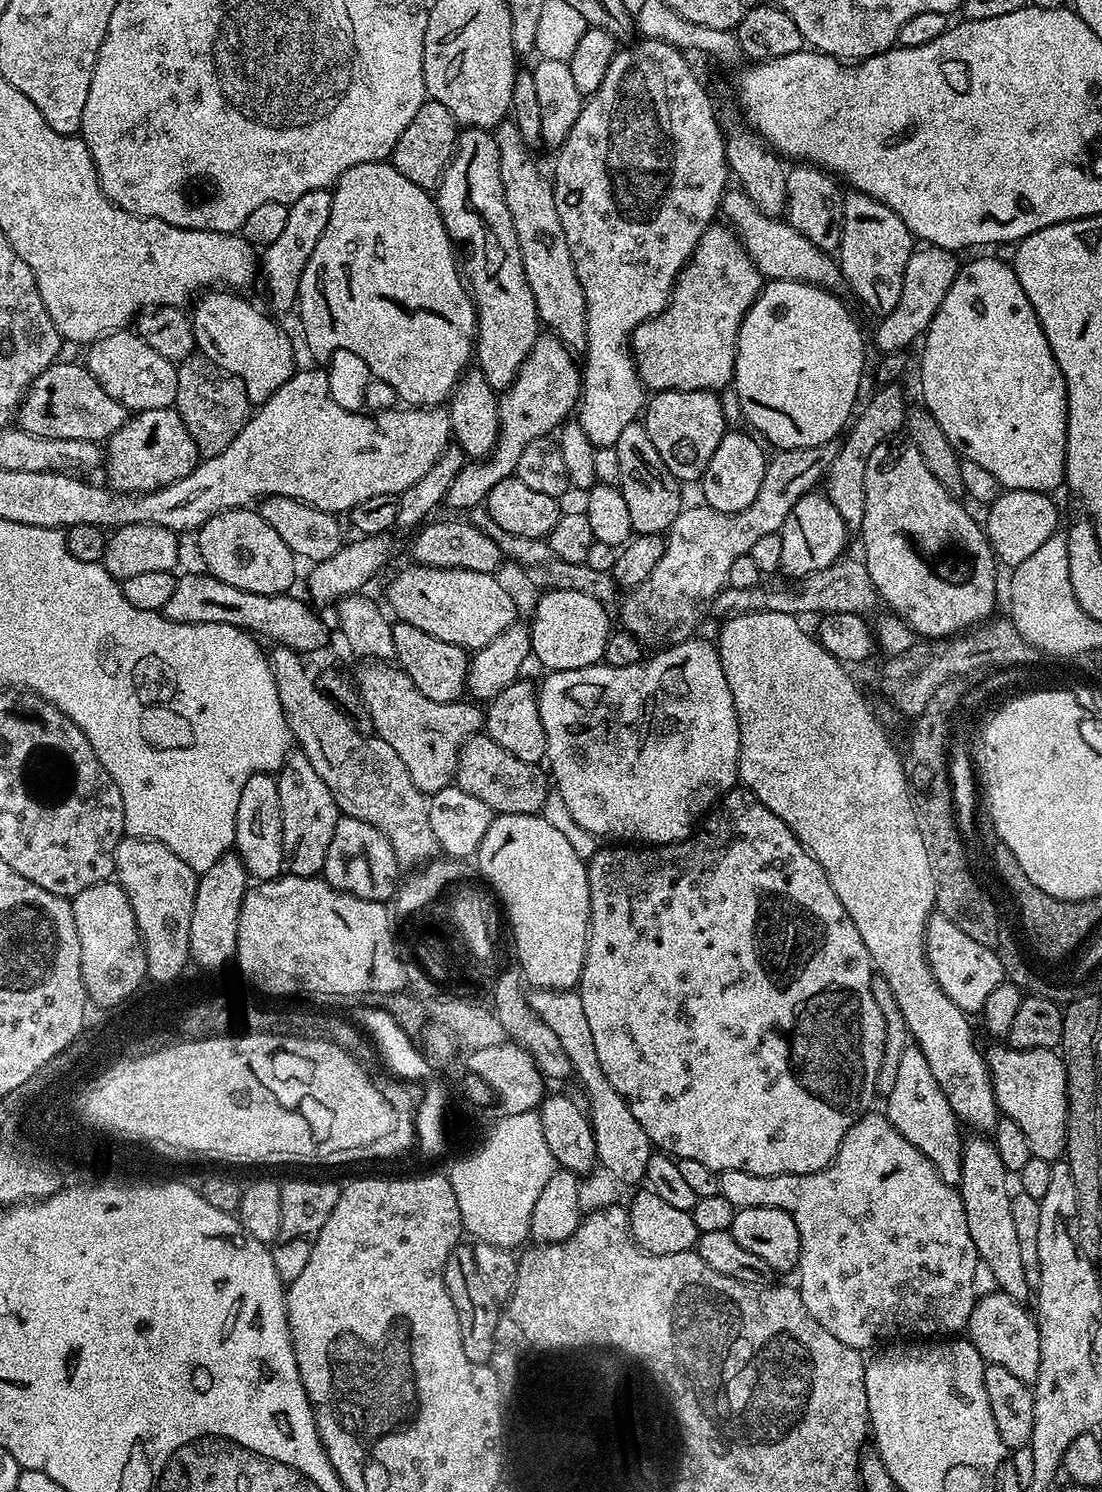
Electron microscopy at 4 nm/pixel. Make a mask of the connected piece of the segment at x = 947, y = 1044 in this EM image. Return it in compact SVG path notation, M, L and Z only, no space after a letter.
M743 612L737 616L729 616L723 621L718 639L718 651L722 662L722 674L726 674L726 686L730 686L730 698L734 698L734 710L740 727L740 774L739 783L748 788L770 810L770 814L778 814L786 826L798 838L811 856L824 867L826 878L830 886L834 886L834 894L842 902L846 914L854 922L858 934L862 934L862 942L866 942L866 950L872 955L875 971L886 982L890 982L890 990L894 990L894 998L898 1001L898 1008L902 1010L902 1018L906 1018L908 1035L914 1041L915 1047L922 1050L926 1058L926 1066L930 1066L930 1074L934 1074L934 1082L942 1086L942 1094L946 1094L946 1102L954 1110L961 1125L968 1124L980 1134L988 1134L996 1127L996 1121L1001 1119L1002 1113L996 1104L996 1095L992 1085L992 1072L988 1069L988 1062L983 1051L976 1049L976 1038L972 1034L972 1024L969 1017L938 986L934 974L928 965L928 951L924 945L924 931L928 928L928 918L936 908L936 887L934 874L930 866L930 858L926 854L926 842L918 830L916 815L912 809L912 799L908 796L908 783L904 773L904 762L901 753L896 753L890 737L884 733L878 717L872 713L866 697L860 693L858 685L852 681L852 676L841 661L835 660L820 644L819 639L811 631L803 628L801 621L790 614L774 614L773 612Z

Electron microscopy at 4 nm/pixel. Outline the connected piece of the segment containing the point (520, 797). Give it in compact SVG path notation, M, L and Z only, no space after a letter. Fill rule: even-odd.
M487 734L471 736L461 748L454 784L455 787L466 790L466 794L482 798L482 802L486 802L486 806L490 806L496 814L543 813L544 803L550 795L550 776L540 764L514 758L510 750L502 750L502 746L498 746L498 742L491 740Z

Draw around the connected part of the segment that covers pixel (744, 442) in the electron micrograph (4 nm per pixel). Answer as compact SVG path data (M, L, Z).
M740 430L725 431L722 442L718 442L718 450L714 450L714 458L710 458L699 479L705 494L705 505L719 512L741 512L750 506L750 502L754 502L754 498L758 498L769 461L769 457L764 456L765 445L755 435L747 436L736 431Z

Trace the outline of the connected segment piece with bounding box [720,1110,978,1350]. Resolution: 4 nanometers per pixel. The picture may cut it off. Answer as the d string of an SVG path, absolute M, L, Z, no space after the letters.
M869 1110L850 1126L846 1138L842 1138L842 1146L838 1150L836 1159L822 1170L795 1176L794 1174L782 1174L781 1176L759 1176L758 1174L746 1174L746 1170L726 1170L720 1173L720 1195L726 1198L737 1210L741 1208L777 1208L790 1218L794 1218L794 1226L798 1226L800 1235L800 1262L798 1273L800 1272L800 1284L798 1291L806 1310L838 1342L846 1342L846 1346L857 1350L864 1348L875 1349L879 1340L883 1342L896 1342L901 1338L944 1338L949 1334L960 1334L967 1329L968 1319L974 1310L978 1299L974 1290L974 1270L978 1263L978 1257L974 1250L974 1242L970 1238L970 1226L966 1226L966 1210L962 1206L959 1187L942 1182L938 1170L918 1150L918 1146L910 1146L898 1130L888 1121L887 1115L883 1111Z

